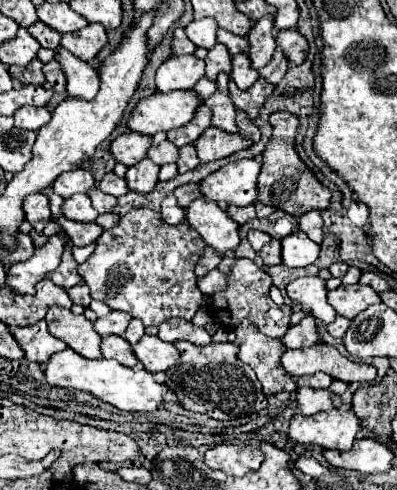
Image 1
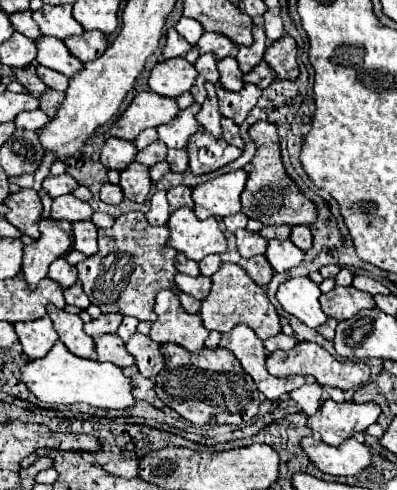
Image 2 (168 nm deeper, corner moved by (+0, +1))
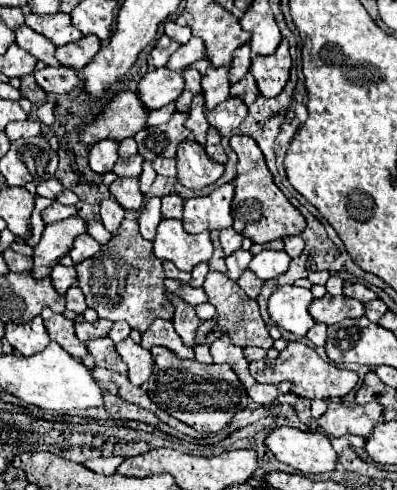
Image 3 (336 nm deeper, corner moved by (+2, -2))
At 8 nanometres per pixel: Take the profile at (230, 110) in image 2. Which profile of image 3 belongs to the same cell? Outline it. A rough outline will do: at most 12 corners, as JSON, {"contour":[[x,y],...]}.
{"contour":[[237,99],[207,111],[207,123],[231,135],[245,119],[247,105]]}

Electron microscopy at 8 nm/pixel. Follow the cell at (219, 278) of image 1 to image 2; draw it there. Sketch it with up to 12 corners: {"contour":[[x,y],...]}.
{"contour":[[177,274],[183,292],[203,300],[211,288],[209,276],[191,278]]}

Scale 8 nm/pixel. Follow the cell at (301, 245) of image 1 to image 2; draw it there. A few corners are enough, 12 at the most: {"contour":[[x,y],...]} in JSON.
{"contour":[[269,240],[265,256],[275,272],[303,262],[291,240]]}

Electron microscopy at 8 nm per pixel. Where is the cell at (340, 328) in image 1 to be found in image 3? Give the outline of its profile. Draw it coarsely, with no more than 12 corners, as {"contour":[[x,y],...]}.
{"contour":[[315,323],[307,333],[315,347],[325,345],[327,325]]}

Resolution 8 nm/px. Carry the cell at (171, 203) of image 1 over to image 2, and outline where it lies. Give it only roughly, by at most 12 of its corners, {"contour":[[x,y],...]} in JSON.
{"contour":[[167,192],[151,196],[147,220],[151,226],[165,226],[171,208]]}

